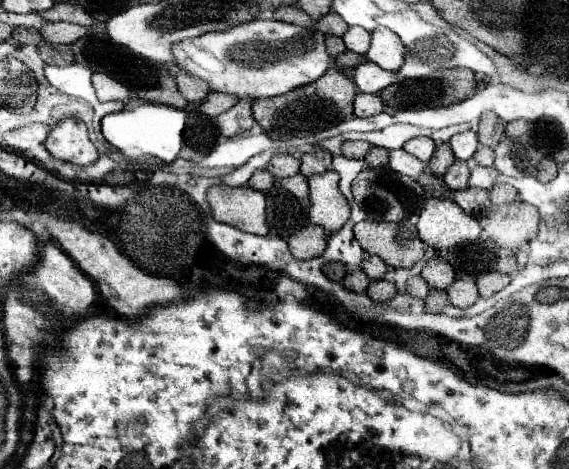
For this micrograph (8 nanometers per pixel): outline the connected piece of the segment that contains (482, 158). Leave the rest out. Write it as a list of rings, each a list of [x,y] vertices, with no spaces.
[[[480,146],[476,150],[474,162],[480,164],[480,166],[492,166],[494,164],[494,150],[492,148],[486,148],[486,146]]]

